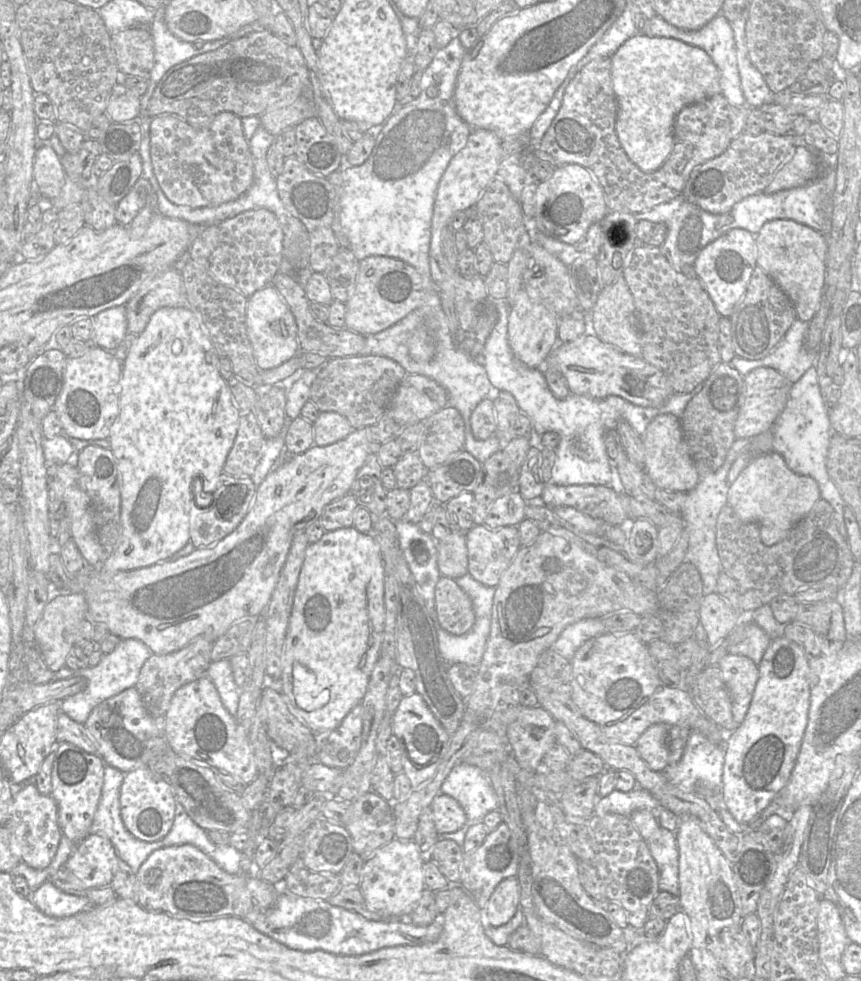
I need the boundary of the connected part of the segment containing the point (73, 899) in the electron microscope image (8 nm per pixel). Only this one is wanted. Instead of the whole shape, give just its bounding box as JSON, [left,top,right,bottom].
[28,880,91,918]

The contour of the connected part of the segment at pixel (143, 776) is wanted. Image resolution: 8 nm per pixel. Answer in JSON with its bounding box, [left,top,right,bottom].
[120,767,175,842]

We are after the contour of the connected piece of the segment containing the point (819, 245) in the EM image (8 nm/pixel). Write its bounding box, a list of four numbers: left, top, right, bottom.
[754,219,827,321]

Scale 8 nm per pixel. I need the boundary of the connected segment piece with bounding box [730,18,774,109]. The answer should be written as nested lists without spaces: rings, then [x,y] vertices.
[[[747,18],[730,22],[734,34],[737,67],[745,105],[757,109],[765,103],[773,103],[773,93],[767,86],[762,74],[750,61],[746,41],[745,24]]]

